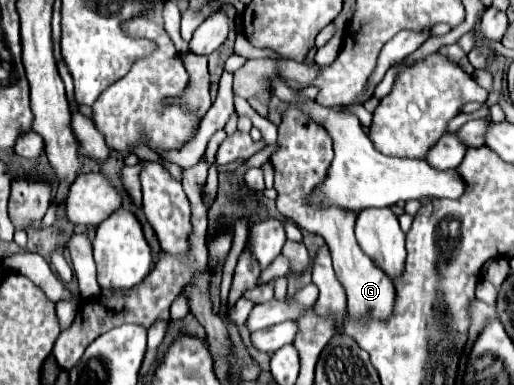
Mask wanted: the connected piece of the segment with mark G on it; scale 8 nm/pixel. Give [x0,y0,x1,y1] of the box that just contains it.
[271,106,395,320]

